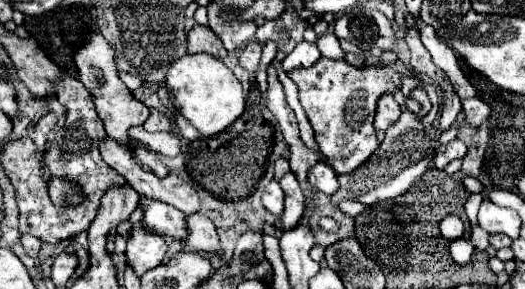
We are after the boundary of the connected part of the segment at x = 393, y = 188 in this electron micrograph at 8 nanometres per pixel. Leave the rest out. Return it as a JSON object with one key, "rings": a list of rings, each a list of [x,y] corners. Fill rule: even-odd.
{"rings":[[[402,107],[400,119],[386,129],[386,137],[378,145],[378,151],[374,151],[374,157],[370,157],[362,167],[356,167],[356,171],[350,171],[346,175],[338,175],[336,179],[340,183],[340,189],[330,195],[330,201],[338,205],[344,199],[360,201],[364,205],[374,205],[378,201],[394,199],[404,195],[428,169],[428,159],[434,155],[434,145],[440,131],[434,125],[424,125],[422,117],[414,115],[408,107]]]}

